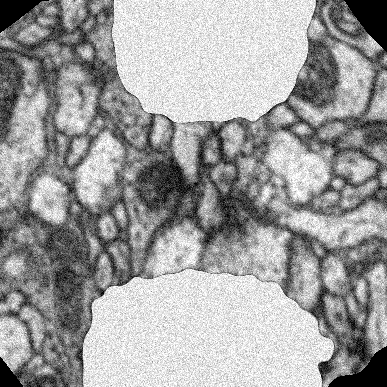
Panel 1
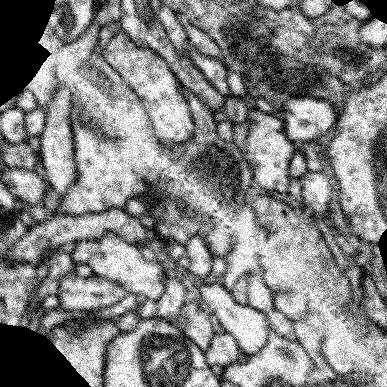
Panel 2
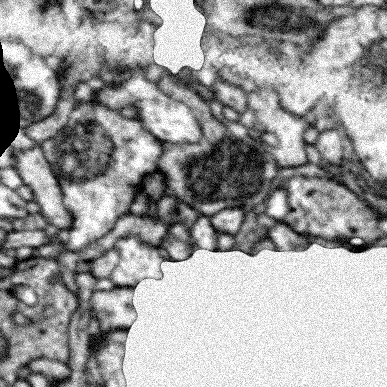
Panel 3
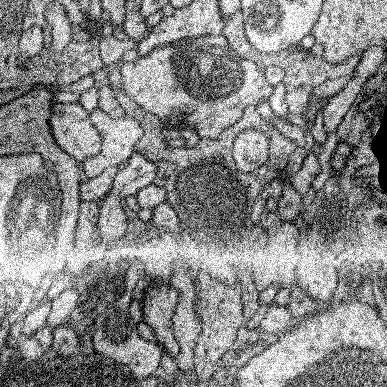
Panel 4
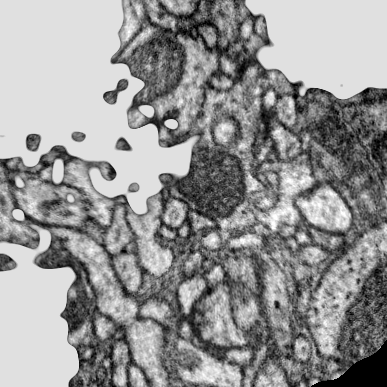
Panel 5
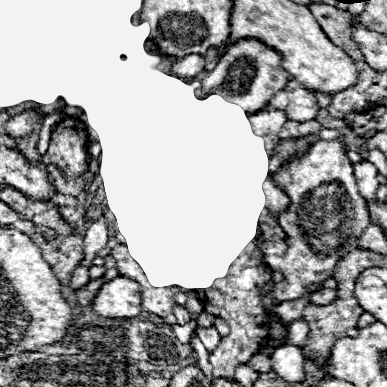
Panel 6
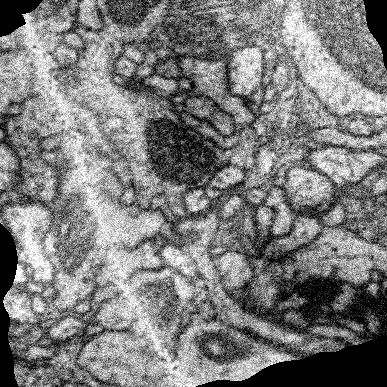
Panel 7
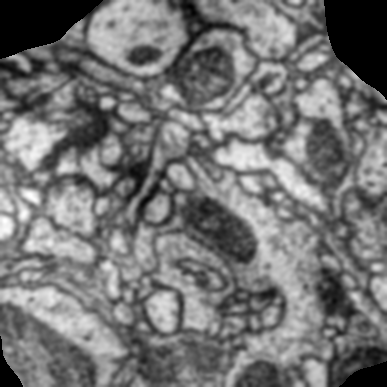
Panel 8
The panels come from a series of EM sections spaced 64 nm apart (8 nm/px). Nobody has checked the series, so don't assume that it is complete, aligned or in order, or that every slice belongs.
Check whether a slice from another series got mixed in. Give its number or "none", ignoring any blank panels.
none

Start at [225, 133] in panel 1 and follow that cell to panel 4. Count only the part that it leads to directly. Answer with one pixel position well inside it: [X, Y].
[148, 198]

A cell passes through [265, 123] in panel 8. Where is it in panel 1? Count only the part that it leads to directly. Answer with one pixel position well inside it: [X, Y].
[308, 174]

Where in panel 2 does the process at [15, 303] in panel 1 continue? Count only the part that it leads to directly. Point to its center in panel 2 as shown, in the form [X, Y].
[315, 6]

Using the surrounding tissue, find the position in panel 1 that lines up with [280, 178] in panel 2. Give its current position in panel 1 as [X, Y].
[102, 147]

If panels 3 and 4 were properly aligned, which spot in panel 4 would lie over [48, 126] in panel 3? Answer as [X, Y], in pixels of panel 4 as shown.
[242, 42]

